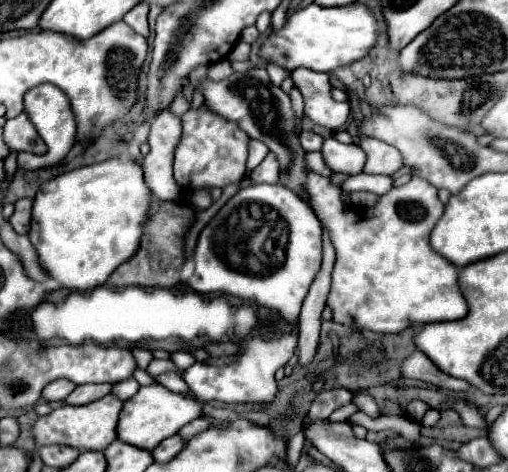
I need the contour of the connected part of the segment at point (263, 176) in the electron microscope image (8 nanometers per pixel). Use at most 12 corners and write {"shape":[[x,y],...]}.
{"shape":[[273,152],[249,172],[251,182],[277,182],[281,170]]}

